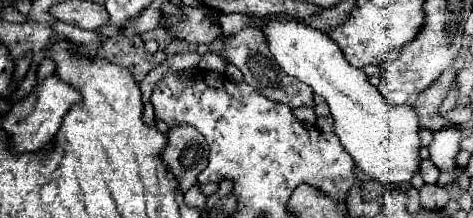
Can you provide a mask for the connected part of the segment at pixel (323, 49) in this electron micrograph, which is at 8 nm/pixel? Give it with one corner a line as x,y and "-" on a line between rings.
273,21
265,25
263,33
281,69
307,83
315,95
325,97
335,119
335,135
353,157
355,165
371,179
387,185
411,181
421,163
417,111
411,105
387,103
367,81
365,71
351,67
335,41
331,41
323,31
297,21

